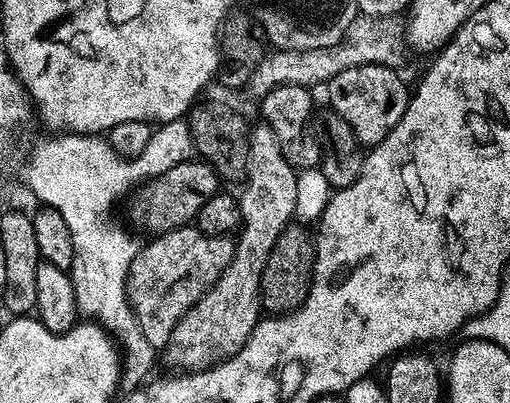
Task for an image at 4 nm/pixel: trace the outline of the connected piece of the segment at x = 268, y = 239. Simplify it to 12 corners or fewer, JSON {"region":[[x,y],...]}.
{"region":[[264,123],[249,150],[231,263],[163,357],[216,365],[262,316],[261,276],[294,220],[298,170]]}

